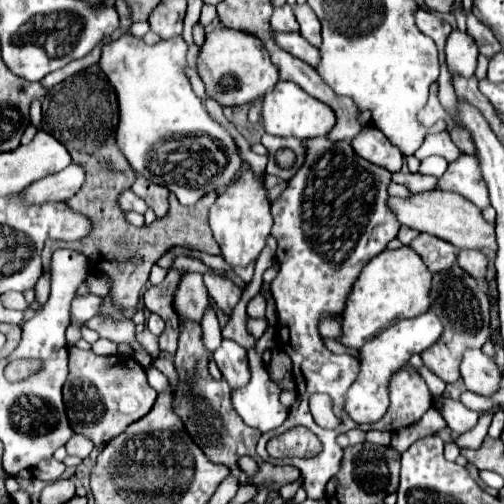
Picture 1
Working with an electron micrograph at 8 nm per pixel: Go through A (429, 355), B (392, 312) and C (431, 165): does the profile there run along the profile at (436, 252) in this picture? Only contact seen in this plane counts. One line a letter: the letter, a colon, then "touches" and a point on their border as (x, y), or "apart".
A: touches (443, 269)
B: touches (421, 258)
C: apart

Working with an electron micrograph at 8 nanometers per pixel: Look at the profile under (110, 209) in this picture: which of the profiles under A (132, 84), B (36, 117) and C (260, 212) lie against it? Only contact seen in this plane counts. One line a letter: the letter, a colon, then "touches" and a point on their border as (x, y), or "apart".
A: touches (118, 119)
B: touches (41, 121)
C: touches (210, 226)

